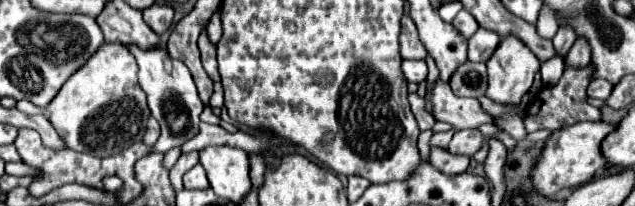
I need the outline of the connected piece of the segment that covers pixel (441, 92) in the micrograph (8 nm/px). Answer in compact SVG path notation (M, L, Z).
M435 81L427 99L431 101L431 115L435 121L445 121L453 129L469 129L479 127L483 123L491 123L493 119L481 109L477 99L455 97L447 83Z

